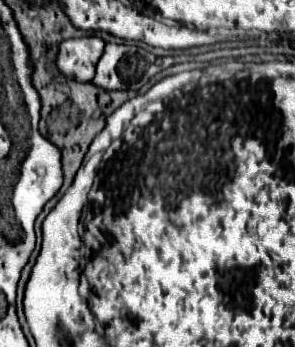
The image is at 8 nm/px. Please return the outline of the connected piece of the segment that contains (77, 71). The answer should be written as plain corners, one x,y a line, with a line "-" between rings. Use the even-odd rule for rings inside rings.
80,37
60,43
56,69
60,75
76,79
80,83
90,81
96,71
96,63
104,53
104,41
100,37

